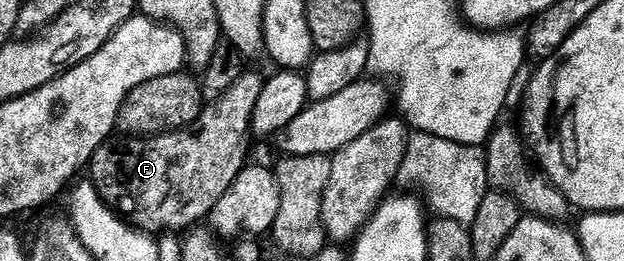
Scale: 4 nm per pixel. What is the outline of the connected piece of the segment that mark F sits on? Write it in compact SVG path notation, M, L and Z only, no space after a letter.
M251 69L244 70L241 77L220 99L212 99L204 106L197 121L189 129L168 131L165 135L146 137L115 137L103 143L89 164L90 182L94 183L98 198L110 205L130 226L148 233L164 231L183 233L208 218L211 210L242 173L247 158L247 134L253 131L253 116L261 89L265 82Z

